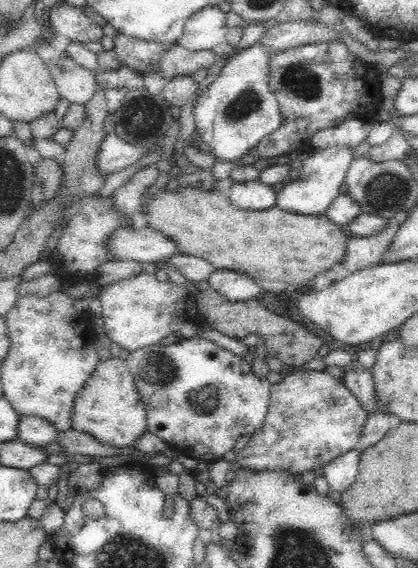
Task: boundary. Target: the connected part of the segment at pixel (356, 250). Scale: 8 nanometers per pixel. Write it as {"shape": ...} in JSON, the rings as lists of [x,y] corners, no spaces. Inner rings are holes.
{"shape":[[[392,222],[382,232],[376,232],[372,236],[356,236],[349,233],[348,252],[342,260],[343,268],[355,272],[377,264],[381,254],[388,248],[396,230],[398,230],[398,222]]]}

